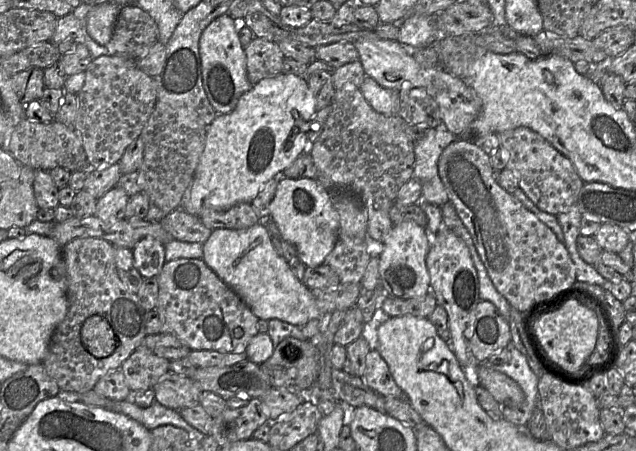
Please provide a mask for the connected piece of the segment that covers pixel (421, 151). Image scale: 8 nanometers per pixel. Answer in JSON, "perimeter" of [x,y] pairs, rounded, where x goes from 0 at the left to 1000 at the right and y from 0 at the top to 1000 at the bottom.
{"perimeter":[[[693,275],[678,284],[662,308],[651,315],[653,361],[648,392],[662,406],[660,448],[697,457],[706,432],[693,401],[689,359],[697,333],[725,302],[717,302]]]}

